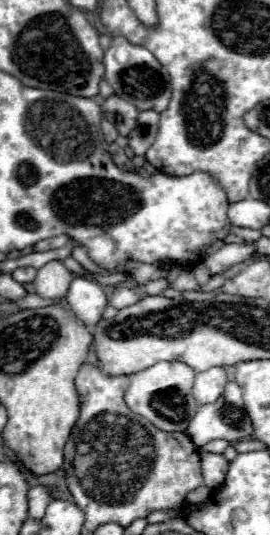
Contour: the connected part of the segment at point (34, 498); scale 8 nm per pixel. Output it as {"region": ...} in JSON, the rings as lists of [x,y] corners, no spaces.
{"region":[[[43,485],[31,487],[27,497],[29,497],[29,515],[33,519],[41,519],[45,515],[45,509],[47,509],[49,501],[51,501],[51,495],[49,495],[47,487],[43,487]]]}

